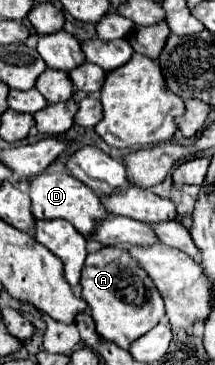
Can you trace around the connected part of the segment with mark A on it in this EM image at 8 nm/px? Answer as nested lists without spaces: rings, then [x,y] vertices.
[[[107,247],[97,253],[89,253],[81,275],[81,287],[81,297],[91,309],[97,333],[107,341],[117,343],[121,349],[129,349],[135,339],[145,335],[165,317],[165,305],[157,293],[157,287],[149,275],[127,255],[127,251]]]

